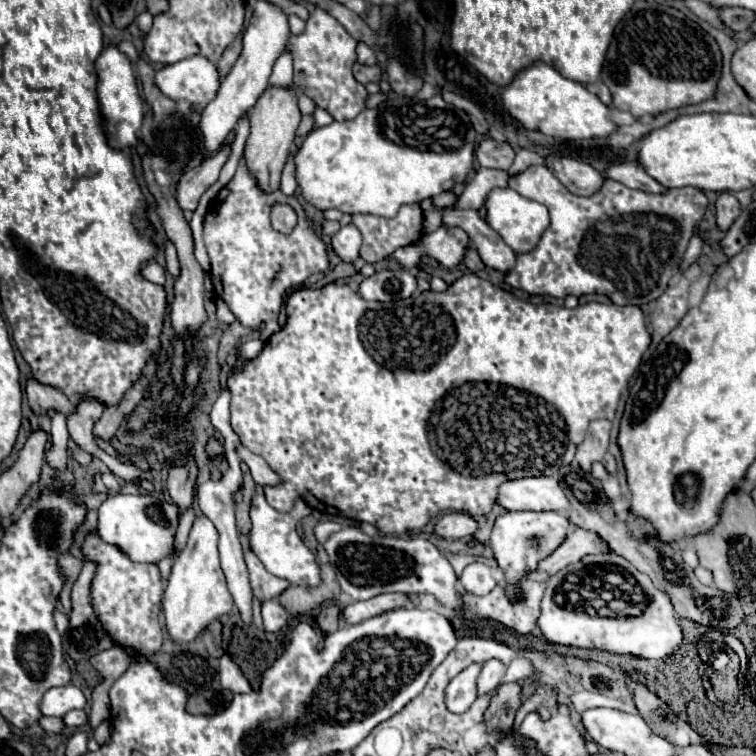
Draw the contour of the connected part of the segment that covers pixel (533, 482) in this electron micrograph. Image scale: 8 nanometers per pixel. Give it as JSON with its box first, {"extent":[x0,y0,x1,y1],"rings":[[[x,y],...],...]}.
{"extent":[498,477,568,511],"rings":[[[522,477],[498,487],[498,505],[506,511],[568,511],[568,499],[556,477]]]}

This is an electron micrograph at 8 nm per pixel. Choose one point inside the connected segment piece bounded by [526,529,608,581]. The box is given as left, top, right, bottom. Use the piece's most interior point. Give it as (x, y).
(578, 543)

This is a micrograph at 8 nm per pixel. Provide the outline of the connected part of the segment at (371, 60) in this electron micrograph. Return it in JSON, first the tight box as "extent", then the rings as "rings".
{"extent":[356,43,376,65],"rings":[[[358,43],[356,53],[358,53],[358,63],[364,63],[364,65],[374,65],[376,63],[376,53],[368,45]]]}

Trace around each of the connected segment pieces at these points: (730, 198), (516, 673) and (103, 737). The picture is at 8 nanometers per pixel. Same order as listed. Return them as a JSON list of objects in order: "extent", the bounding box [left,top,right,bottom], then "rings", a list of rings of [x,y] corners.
[{"extent":[716,193,740,231],"rings":[[[720,193],[718,201],[716,201],[716,219],[718,219],[718,227],[722,231],[726,231],[734,219],[740,213],[740,203],[732,193]]]},{"extent":[505,658,534,683],"rings":[[[521,658],[518,663],[513,663],[513,668],[508,668],[508,675],[506,675],[505,682],[521,683],[521,680],[526,676],[531,676],[534,672],[534,668],[530,661],[526,658]]]},{"extent":[94,721,112,745],"rings":[[[102,721],[102,723],[94,729],[94,739],[96,739],[100,745],[104,745],[106,741],[110,741],[110,735],[112,735],[112,725],[110,725],[110,721]]]}]

